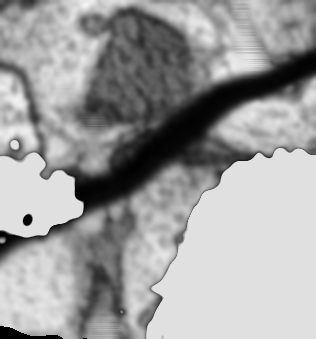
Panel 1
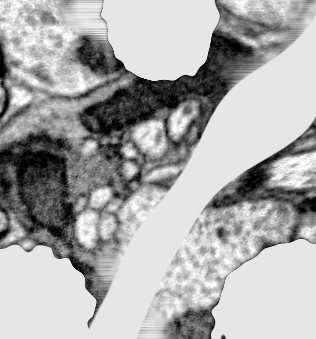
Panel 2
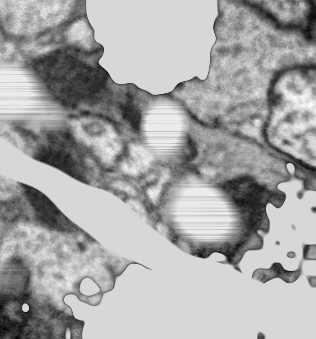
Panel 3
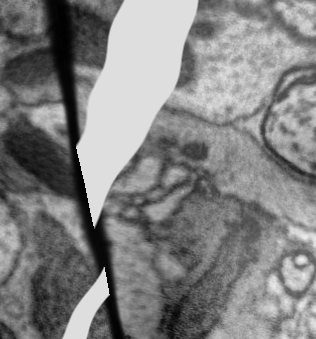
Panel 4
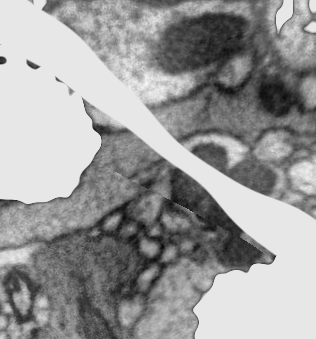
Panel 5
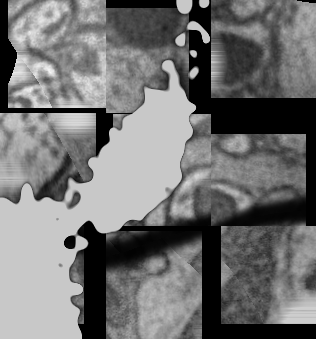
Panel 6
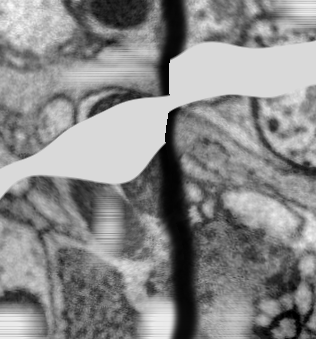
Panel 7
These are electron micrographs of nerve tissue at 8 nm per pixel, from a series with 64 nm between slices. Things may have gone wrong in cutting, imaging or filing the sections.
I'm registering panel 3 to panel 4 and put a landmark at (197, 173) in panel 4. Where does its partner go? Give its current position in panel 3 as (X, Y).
(176, 168)

